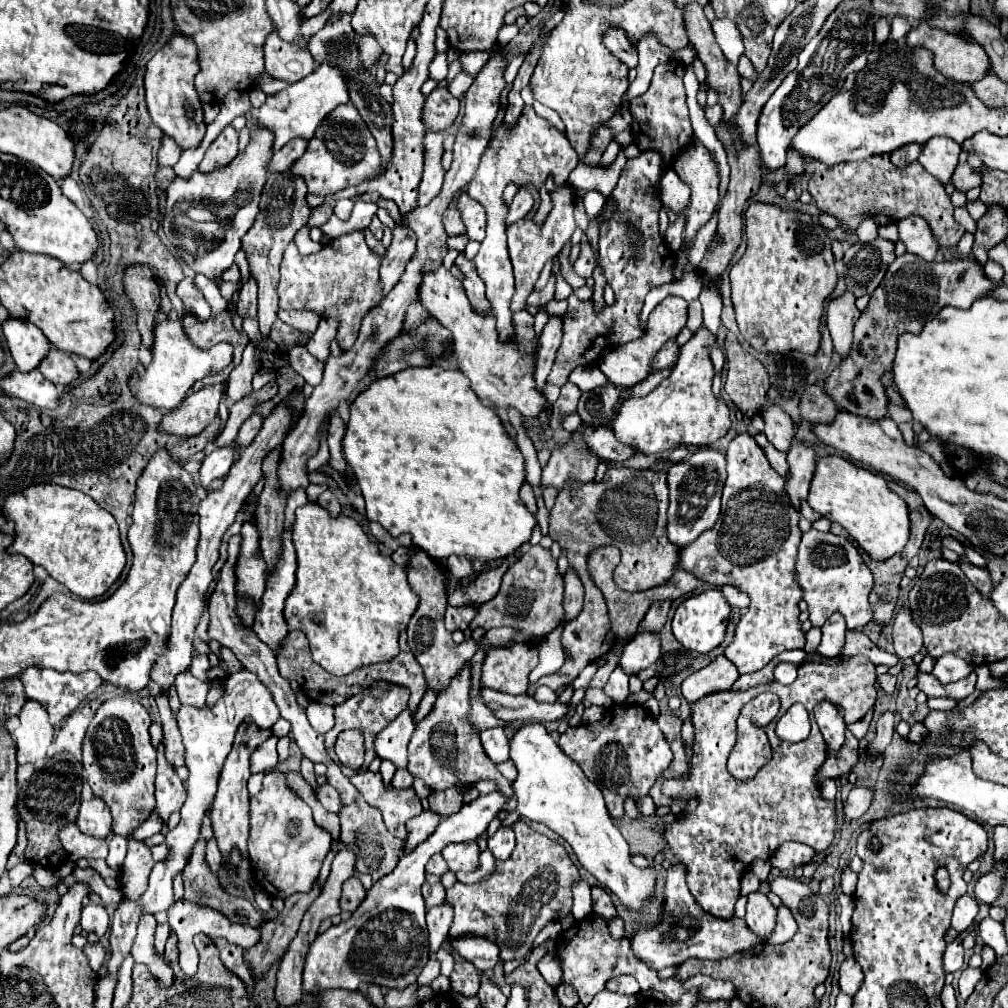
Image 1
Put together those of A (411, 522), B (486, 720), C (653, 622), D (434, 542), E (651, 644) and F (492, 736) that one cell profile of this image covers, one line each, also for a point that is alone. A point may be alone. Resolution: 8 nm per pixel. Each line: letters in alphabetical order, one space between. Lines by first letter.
A D
B
C
E
F

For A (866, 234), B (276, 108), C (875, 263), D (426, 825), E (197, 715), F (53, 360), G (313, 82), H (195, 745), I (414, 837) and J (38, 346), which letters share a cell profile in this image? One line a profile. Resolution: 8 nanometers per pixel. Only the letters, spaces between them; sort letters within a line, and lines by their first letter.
A
B G
C
D I
E H
F
J

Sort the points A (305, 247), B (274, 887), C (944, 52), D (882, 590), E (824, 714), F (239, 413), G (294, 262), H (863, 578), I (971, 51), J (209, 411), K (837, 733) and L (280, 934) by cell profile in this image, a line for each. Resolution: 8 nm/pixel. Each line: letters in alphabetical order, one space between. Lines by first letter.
A
B
C I
D
E K
F
G
H
J
L

